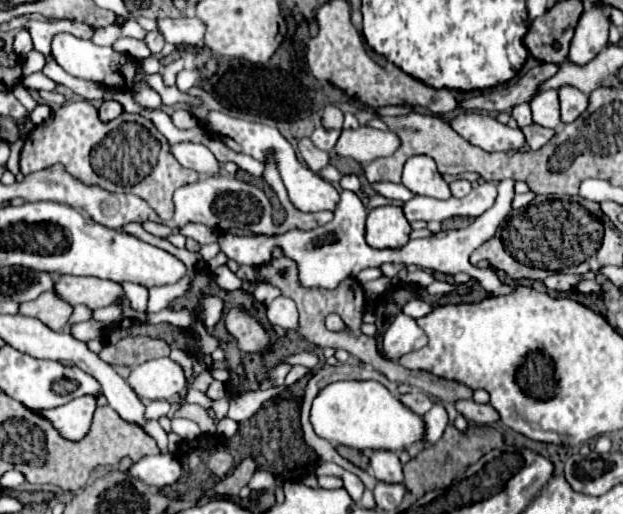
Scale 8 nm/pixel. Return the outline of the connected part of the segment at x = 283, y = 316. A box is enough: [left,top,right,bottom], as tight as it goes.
[266,296,298,330]

